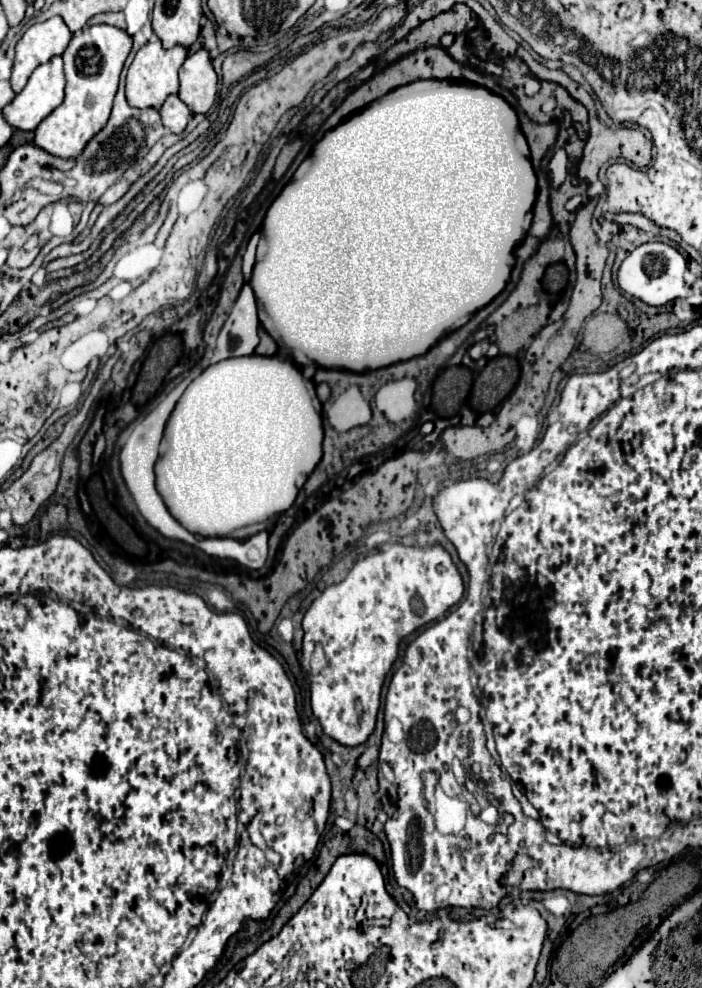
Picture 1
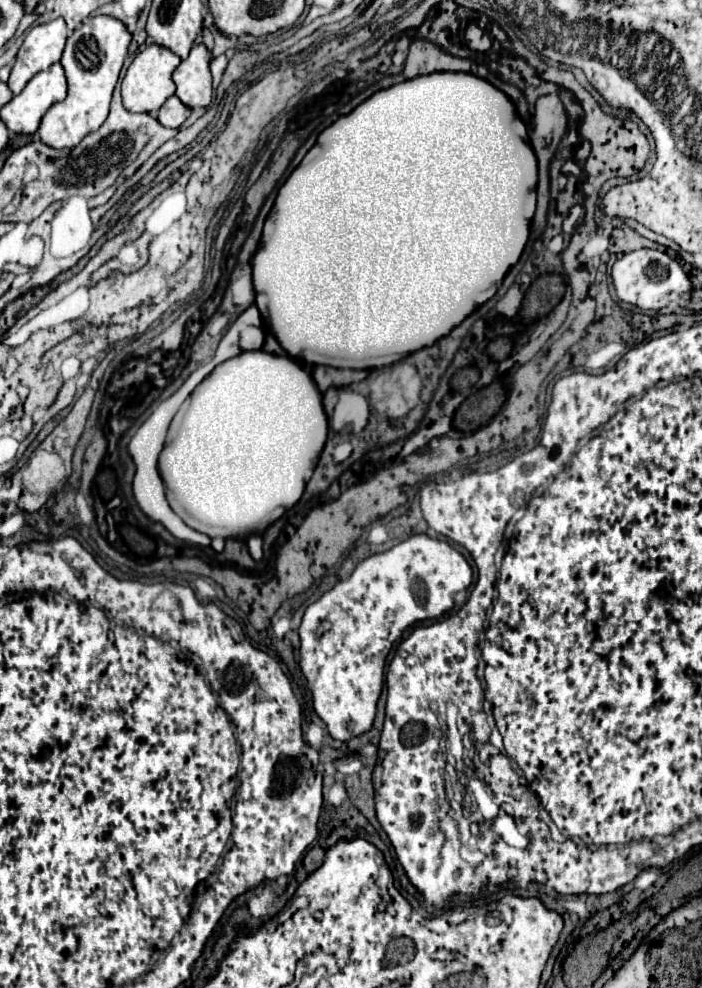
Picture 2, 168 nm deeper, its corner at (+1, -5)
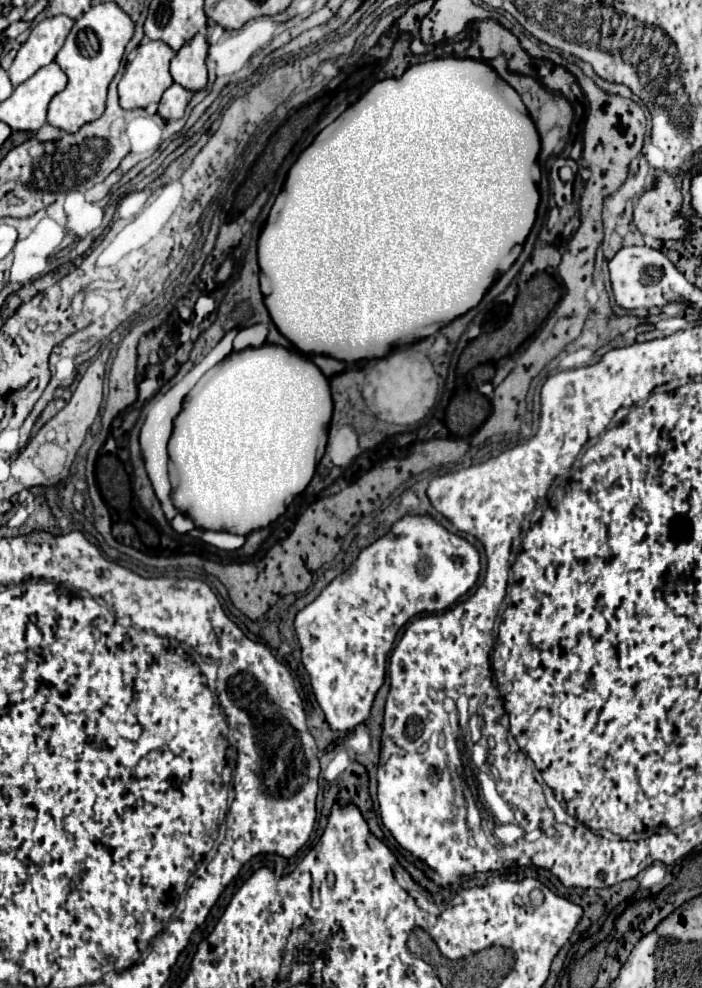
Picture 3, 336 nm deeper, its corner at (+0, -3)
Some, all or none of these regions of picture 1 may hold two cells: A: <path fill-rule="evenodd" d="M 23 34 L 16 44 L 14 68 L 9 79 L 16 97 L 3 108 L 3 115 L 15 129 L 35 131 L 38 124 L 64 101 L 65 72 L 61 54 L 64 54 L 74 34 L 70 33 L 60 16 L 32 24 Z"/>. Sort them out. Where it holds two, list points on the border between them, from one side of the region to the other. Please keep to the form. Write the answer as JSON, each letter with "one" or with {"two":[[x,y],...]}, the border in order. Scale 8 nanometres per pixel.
{"A":{"two":[[61,55],[54,55],[48,61],[41,63],[29,75],[23,88],[16,94]]}}

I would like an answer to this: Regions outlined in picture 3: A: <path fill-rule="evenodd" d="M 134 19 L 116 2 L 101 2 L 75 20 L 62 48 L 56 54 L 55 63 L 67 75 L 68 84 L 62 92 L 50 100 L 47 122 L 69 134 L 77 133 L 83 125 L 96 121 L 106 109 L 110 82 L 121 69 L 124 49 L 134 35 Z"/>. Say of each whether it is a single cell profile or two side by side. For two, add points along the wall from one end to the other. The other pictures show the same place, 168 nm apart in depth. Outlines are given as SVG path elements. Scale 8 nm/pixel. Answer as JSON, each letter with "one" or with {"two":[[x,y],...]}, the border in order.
{"A":"one"}

